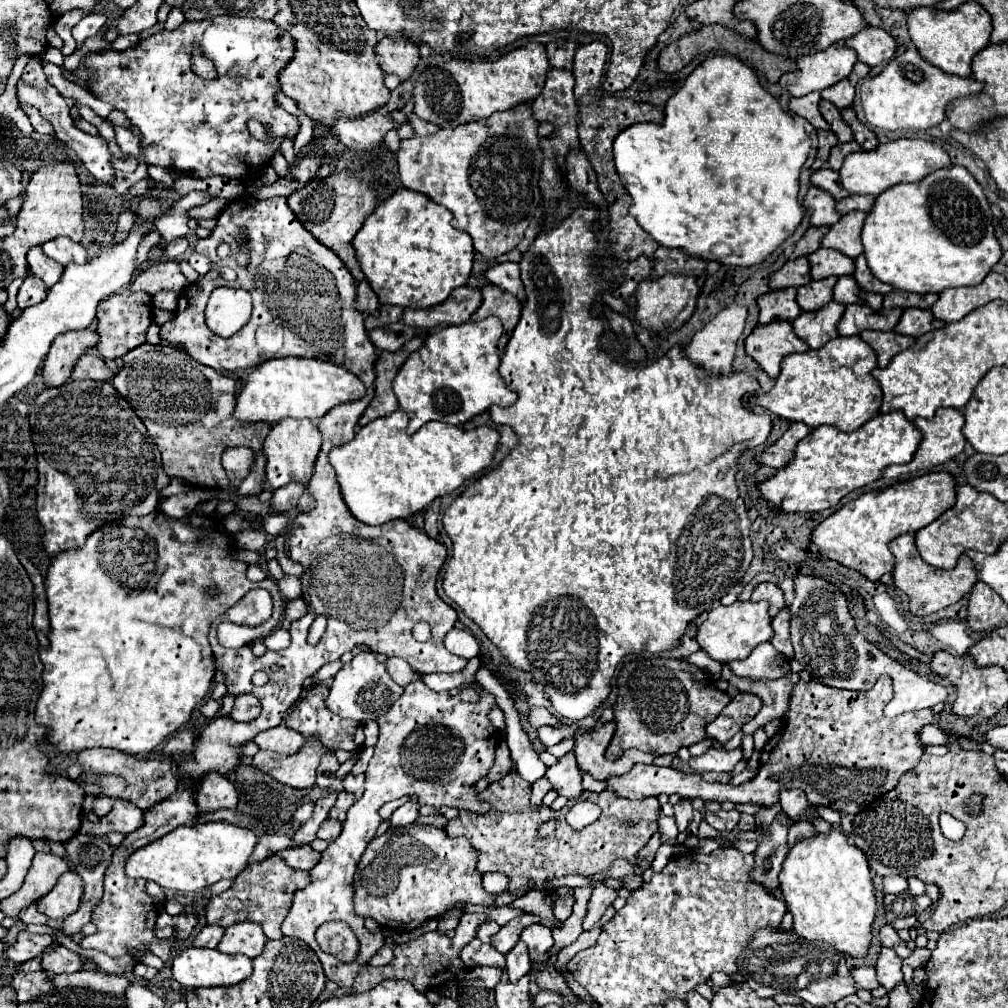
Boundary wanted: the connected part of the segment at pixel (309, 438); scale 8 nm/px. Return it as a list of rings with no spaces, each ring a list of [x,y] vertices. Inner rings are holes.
[[[284,418],[280,422],[276,422],[270,430],[270,434],[264,440],[264,456],[266,456],[266,480],[268,484],[276,490],[288,482],[304,482],[308,484],[308,478],[312,474],[312,466],[316,460],[316,454],[320,450],[322,438],[320,438],[320,430],[318,426],[304,418],[304,420],[292,420],[292,418]]]

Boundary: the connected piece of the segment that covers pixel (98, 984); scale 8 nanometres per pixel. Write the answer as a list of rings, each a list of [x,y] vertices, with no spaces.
[[[78,970],[72,974],[53,975],[52,982],[58,988],[86,988],[110,996],[124,996],[130,980],[126,976],[112,976],[98,970]]]

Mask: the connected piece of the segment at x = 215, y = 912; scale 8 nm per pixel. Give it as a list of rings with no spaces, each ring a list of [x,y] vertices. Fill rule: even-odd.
[[[268,856],[262,862],[252,862],[250,866],[246,866],[246,870],[242,874],[238,874],[234,878],[234,884],[222,892],[220,896],[212,896],[206,902],[206,920],[208,924],[216,924],[216,926],[232,926],[236,922],[258,922],[264,928],[264,934],[268,938],[282,938],[282,922],[284,916],[290,910],[292,904],[292,896],[296,890],[304,888],[310,882],[308,872],[304,870],[292,870],[280,856]]]

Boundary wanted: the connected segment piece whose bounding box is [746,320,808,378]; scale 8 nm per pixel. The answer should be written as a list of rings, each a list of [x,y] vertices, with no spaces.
[[[774,320],[766,326],[758,324],[746,338],[746,354],[754,358],[770,378],[778,378],[784,356],[806,350],[808,344],[794,334],[792,324],[786,320]]]

